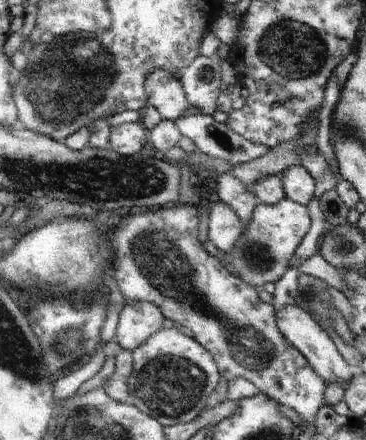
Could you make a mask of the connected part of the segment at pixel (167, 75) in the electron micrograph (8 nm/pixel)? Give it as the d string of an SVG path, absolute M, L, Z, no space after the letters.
M157 68L147 76L146 92L149 104L162 116L163 120L177 121L187 110L186 96L183 96L182 84L171 72Z

